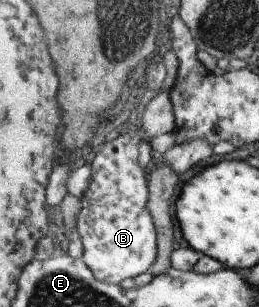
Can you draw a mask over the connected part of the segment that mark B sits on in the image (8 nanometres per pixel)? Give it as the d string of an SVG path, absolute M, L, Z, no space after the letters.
M139 134L105 137L93 162L94 178L82 200L77 229L85 245L84 260L97 279L119 286L125 279L135 279L157 261L157 244L152 215L147 211L147 179L139 165Z

